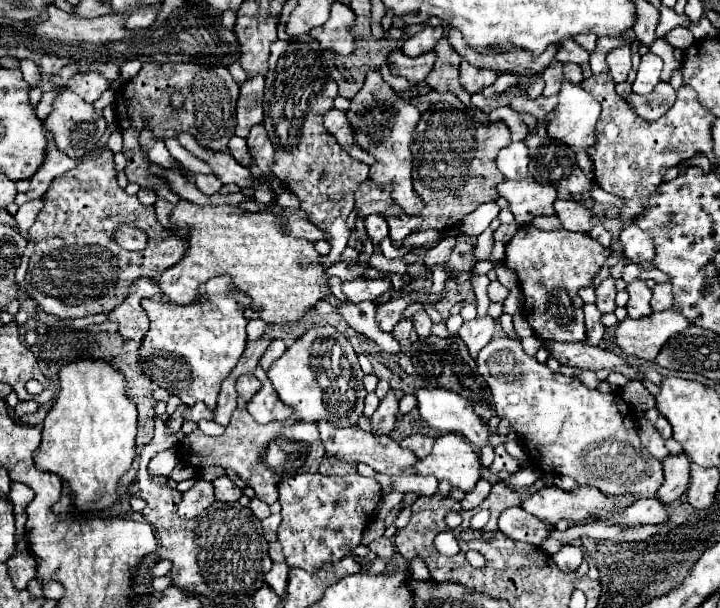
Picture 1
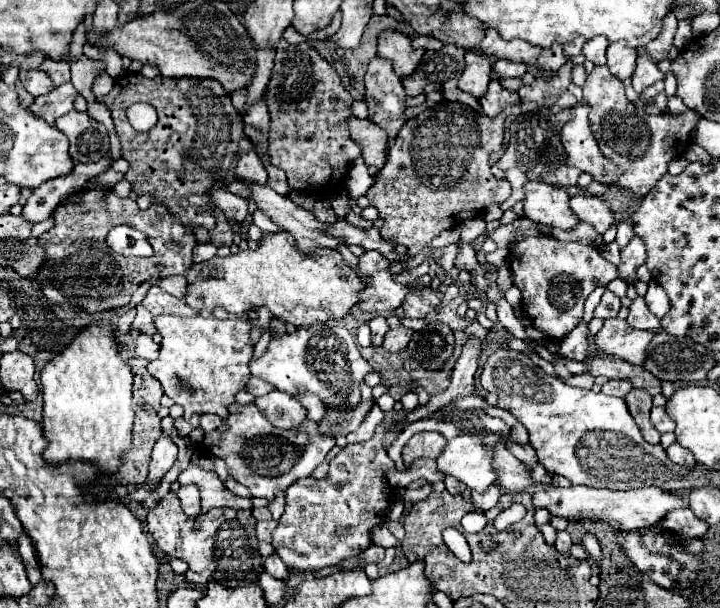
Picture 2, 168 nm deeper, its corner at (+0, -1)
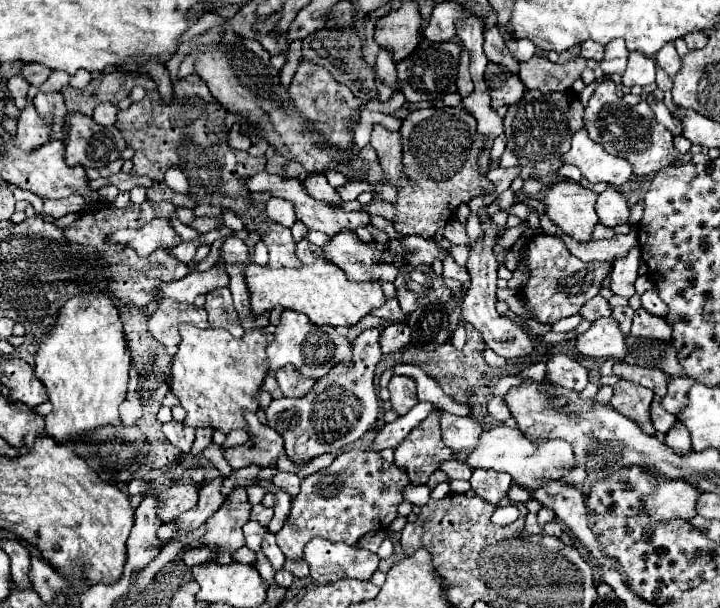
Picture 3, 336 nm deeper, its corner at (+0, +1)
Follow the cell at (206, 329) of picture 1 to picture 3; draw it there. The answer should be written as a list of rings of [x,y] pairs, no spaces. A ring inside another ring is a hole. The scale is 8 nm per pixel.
[[[187,323],[179,325],[179,335],[181,343],[165,379],[171,393],[179,399],[179,405],[187,411],[183,423],[191,427],[211,425],[225,433],[231,429],[247,429],[241,409],[257,409],[253,395],[267,375],[265,347],[271,343],[273,335],[257,327],[237,339],[227,329],[195,329],[195,325]]]

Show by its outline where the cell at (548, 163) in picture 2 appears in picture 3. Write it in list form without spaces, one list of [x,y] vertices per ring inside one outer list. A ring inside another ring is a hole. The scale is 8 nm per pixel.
[[[525,91],[519,103],[511,105],[505,115],[505,135],[507,149],[513,151],[519,159],[519,177],[521,179],[545,179],[553,177],[563,161],[561,155],[571,145],[571,135],[583,127],[583,105],[577,95],[565,93],[541,93],[541,91]]]

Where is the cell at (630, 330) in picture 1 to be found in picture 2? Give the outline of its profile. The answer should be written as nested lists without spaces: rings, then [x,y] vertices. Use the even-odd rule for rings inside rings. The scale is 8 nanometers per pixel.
[[[605,319],[601,331],[595,335],[595,345],[613,357],[619,357],[631,365],[643,365],[647,343],[653,331],[635,331],[627,327],[627,321]]]

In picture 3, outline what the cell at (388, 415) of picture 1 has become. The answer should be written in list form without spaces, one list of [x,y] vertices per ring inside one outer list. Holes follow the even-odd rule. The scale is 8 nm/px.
[[[351,449],[351,451],[347,451],[347,453],[341,453],[341,455],[337,455],[337,459],[335,459],[329,467],[325,467],[325,469],[321,469],[321,471],[317,471],[317,473],[313,473],[313,475],[309,475],[309,477],[305,477],[305,479],[301,481],[301,491],[299,491],[299,493],[293,497],[293,501],[291,501],[291,513],[289,513],[289,517],[287,517],[283,529],[281,529],[279,533],[275,533],[277,545],[279,545],[279,549],[283,551],[283,555],[285,555],[287,559],[291,559],[291,561],[303,559],[303,549],[305,549],[305,545],[307,545],[313,537],[323,537],[323,539],[329,539],[329,541],[343,541],[343,543],[347,543],[347,545],[355,545],[365,533],[381,531],[381,529],[387,529],[387,527],[389,527],[389,523],[397,517],[397,505],[403,501],[403,487],[405,487],[407,483],[409,483],[407,471],[405,471],[403,467],[397,467],[395,463],[387,463],[377,451]]]

